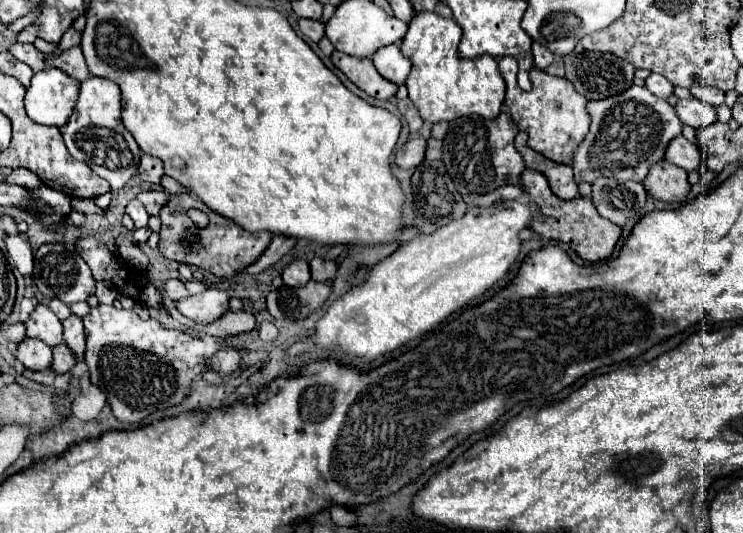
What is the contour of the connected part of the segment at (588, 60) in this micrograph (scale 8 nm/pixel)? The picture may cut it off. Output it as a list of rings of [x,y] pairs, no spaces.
[[[574,50],[568,56],[564,56],[564,64],[566,64],[566,78],[588,100],[602,100],[608,96],[616,96],[634,84],[634,66],[614,54]]]

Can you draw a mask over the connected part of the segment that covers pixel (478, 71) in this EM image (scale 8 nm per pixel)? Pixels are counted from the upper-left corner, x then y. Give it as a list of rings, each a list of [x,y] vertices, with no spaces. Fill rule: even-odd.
[[[420,12],[408,26],[402,38],[402,54],[410,58],[412,70],[406,82],[408,96],[416,104],[420,116],[428,122],[450,122],[462,116],[478,114],[482,118],[496,118],[500,114],[506,82],[498,72],[494,58],[460,58],[458,42],[462,28],[452,18],[442,18],[436,12]]]

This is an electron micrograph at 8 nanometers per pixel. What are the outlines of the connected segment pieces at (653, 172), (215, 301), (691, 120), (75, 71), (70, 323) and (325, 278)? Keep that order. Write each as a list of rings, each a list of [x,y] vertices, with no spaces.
[[[666,160],[650,168],[644,180],[644,188],[662,202],[682,202],[690,192],[686,172]]]
[[[208,288],[202,294],[194,294],[184,300],[178,300],[176,308],[186,318],[208,324],[208,322],[218,320],[228,310],[228,298],[230,296],[224,290]]]
[[[698,98],[680,100],[676,104],[676,114],[678,114],[678,118],[680,118],[682,124],[692,126],[694,130],[706,128],[706,126],[710,126],[710,124],[714,124],[718,120],[716,110],[710,104],[698,100]]]
[[[80,46],[64,50],[58,56],[46,56],[44,62],[46,62],[48,68],[60,68],[60,70],[64,70],[68,76],[72,76],[76,80],[86,80],[90,76]]]
[[[70,314],[66,320],[62,320],[64,324],[64,344],[70,346],[70,350],[76,354],[78,362],[84,360],[84,324],[82,318],[76,314]]]
[[[312,258],[310,260],[310,274],[312,274],[312,280],[316,280],[316,282],[330,282],[336,276],[336,262]]]

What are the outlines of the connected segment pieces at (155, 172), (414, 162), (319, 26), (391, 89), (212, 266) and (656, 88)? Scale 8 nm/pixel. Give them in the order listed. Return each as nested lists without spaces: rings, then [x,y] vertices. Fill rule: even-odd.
[[[142,154],[140,158],[140,166],[138,166],[138,176],[146,182],[152,184],[160,184],[160,178],[164,176],[164,168],[162,168],[162,160],[156,156],[148,156]]]
[[[412,138],[412,140],[408,140],[396,152],[396,164],[402,166],[402,168],[414,168],[414,166],[418,166],[424,160],[424,156],[426,156],[426,148],[428,148],[426,142],[428,142],[426,138]]]
[[[298,20],[298,26],[300,26],[300,30],[302,30],[302,34],[304,36],[308,36],[310,40],[314,40],[314,42],[318,42],[322,36],[324,36],[324,24],[322,22],[318,22],[318,20]]]
[[[338,50],[332,52],[332,62],[336,68],[340,68],[358,88],[362,88],[366,94],[378,100],[392,98],[398,90],[396,84],[388,82],[378,74],[378,70],[372,66],[370,58],[356,58],[348,54],[340,54]]]
[[[188,192],[170,194],[168,202],[162,206],[160,220],[162,220],[162,228],[160,228],[160,244],[158,244],[158,248],[166,258],[182,262],[182,264],[192,264],[192,266],[210,270],[220,278],[232,278],[240,270],[244,270],[246,266],[256,262],[256,258],[260,258],[260,254],[266,250],[266,246],[268,246],[268,242],[272,238],[270,232],[260,232],[260,234],[246,232],[236,222],[212,212],[208,206],[204,206],[204,202],[200,198],[196,198],[194,194],[188,194]],[[186,208],[198,208],[198,210],[206,212],[206,216],[210,218],[208,226],[198,228],[188,216],[180,214]]]
[[[650,74],[650,76],[646,78],[646,88],[648,88],[654,96],[658,96],[658,98],[662,98],[662,100],[668,100],[668,98],[672,96],[672,92],[674,92],[674,86],[672,86],[664,76],[660,76],[660,74]]]

